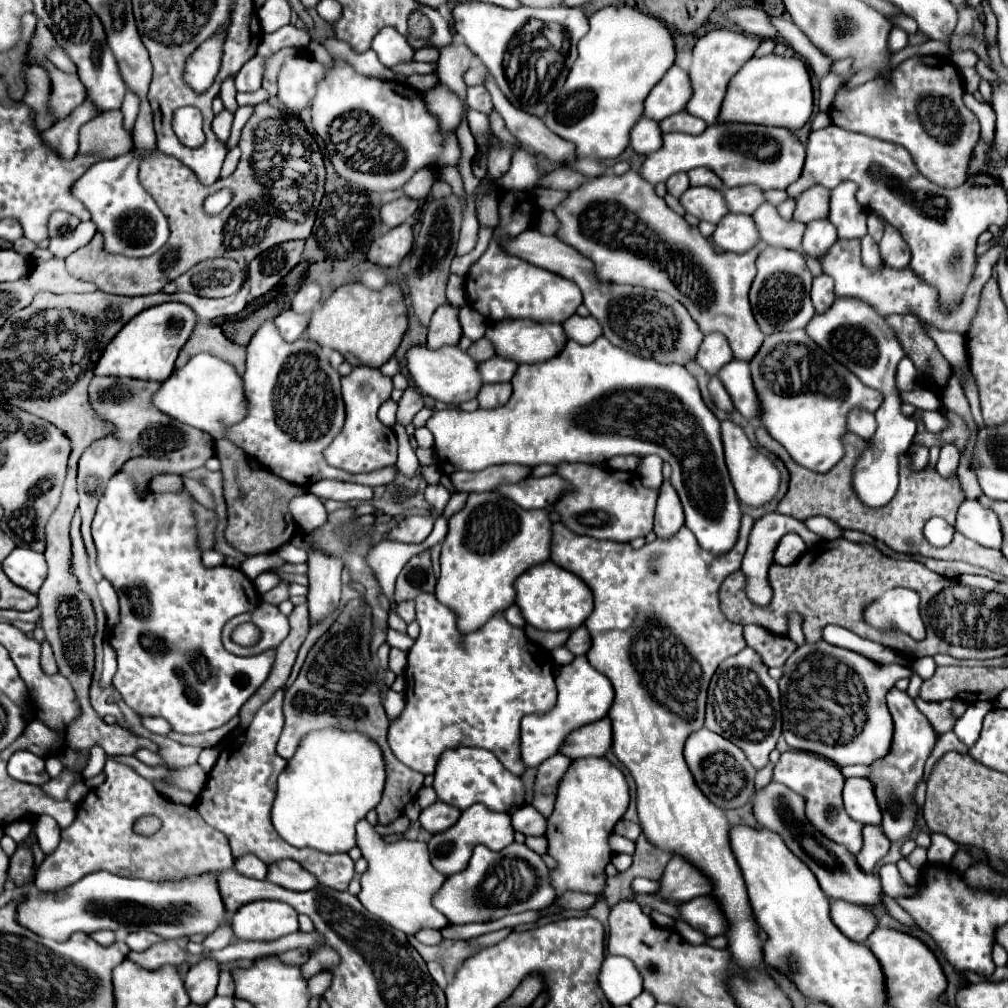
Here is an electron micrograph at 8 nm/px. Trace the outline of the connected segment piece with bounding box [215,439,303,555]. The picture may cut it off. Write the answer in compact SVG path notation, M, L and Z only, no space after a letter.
M215 441L215 447L217 447L217 457L221 461L221 473L223 473L223 487L225 487L225 499L227 499L227 511L229 511L229 525L227 525L227 531L225 531L225 537L227 541L237 547L239 551L247 553L247 555L259 555L259 553L273 553L273 549L285 545L291 541L291 537L295 535L295 521L287 509L287 503L291 497L295 497L299 491L303 489L297 489L293 487L291 483L287 481L281 481L281 477L277 477L275 473L269 473L269 471L255 471L249 467L247 459L245 459L245 453L235 447L231 441Z

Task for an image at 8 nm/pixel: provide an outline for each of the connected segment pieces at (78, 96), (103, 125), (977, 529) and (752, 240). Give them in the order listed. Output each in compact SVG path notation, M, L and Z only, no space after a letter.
M37 59L35 63L39 63L41 67L49 69L49 73L51 73L53 91L51 91L49 107L51 107L51 113L55 115L55 121L61 121L77 105L81 105L85 101L85 85L81 85L77 75L63 73L61 69L57 69L53 63L49 63L45 59Z
M103 111L85 123L79 133L79 153L99 153L105 159L125 155L131 149L131 135L123 129L121 111Z
M965 499L957 511L955 529L983 547L1001 547L1001 525L991 509L983 509L979 501Z
M729 213L717 225L713 233L713 243L723 251L745 253L757 247L761 243L761 237L757 233L757 225L751 215Z

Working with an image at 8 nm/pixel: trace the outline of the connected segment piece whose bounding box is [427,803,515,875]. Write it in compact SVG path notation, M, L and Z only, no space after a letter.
M475 803L461 813L459 821L453 827L449 827L443 833L433 835L427 845L429 845L429 853L431 853L431 861L433 861L435 869L443 875L455 875L455 873L461 873L467 867L475 845L483 843L493 851L501 851L503 847L513 843L513 833L515 831L513 831L513 825L511 825L511 817L507 813L497 813L497 811L487 809L481 803Z

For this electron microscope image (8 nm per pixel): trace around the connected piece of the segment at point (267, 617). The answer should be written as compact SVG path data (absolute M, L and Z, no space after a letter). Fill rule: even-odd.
M261 603L255 611L237 615L223 627L223 645L227 651L231 651L235 655L257 655L257 653L263 653L265 649L277 647L287 637L287 633L289 633L287 617L277 607L273 607L269 603ZM241 623L253 623L261 631L261 639L255 645L241 647L231 641L233 629L239 627Z

